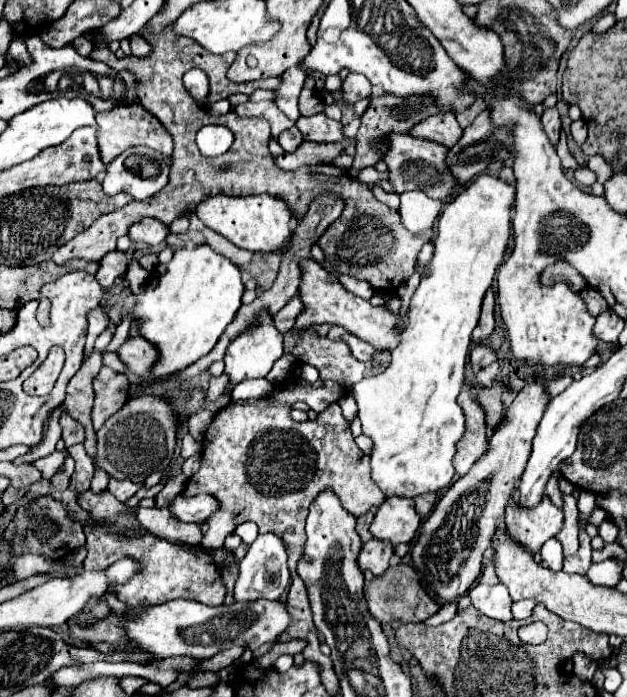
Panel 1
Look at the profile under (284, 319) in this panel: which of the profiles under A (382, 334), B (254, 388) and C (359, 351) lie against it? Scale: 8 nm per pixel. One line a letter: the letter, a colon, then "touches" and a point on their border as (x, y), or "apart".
A: touches (299, 313)
B: apart
C: apart

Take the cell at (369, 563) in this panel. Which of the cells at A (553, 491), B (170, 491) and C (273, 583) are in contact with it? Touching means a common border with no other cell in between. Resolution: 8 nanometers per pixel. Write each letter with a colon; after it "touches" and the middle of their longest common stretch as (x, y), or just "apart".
A: apart
B: apart
C: apart

